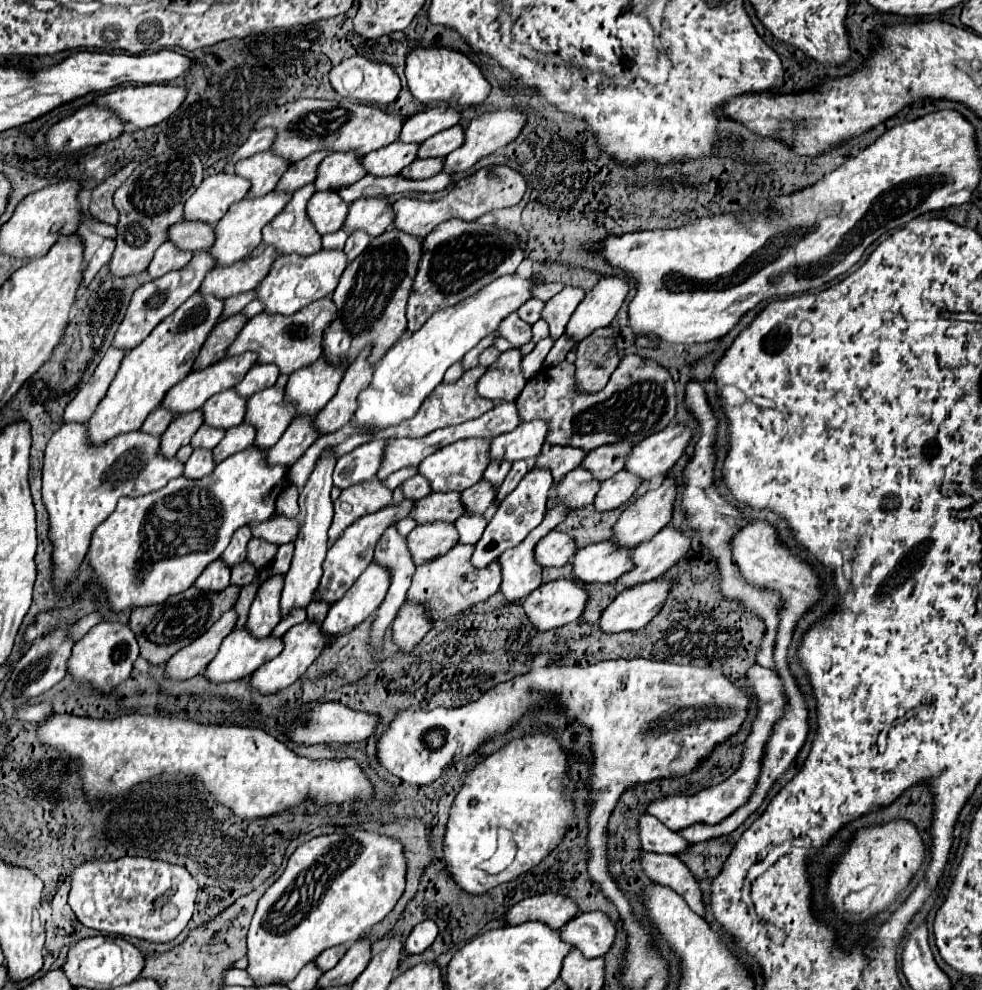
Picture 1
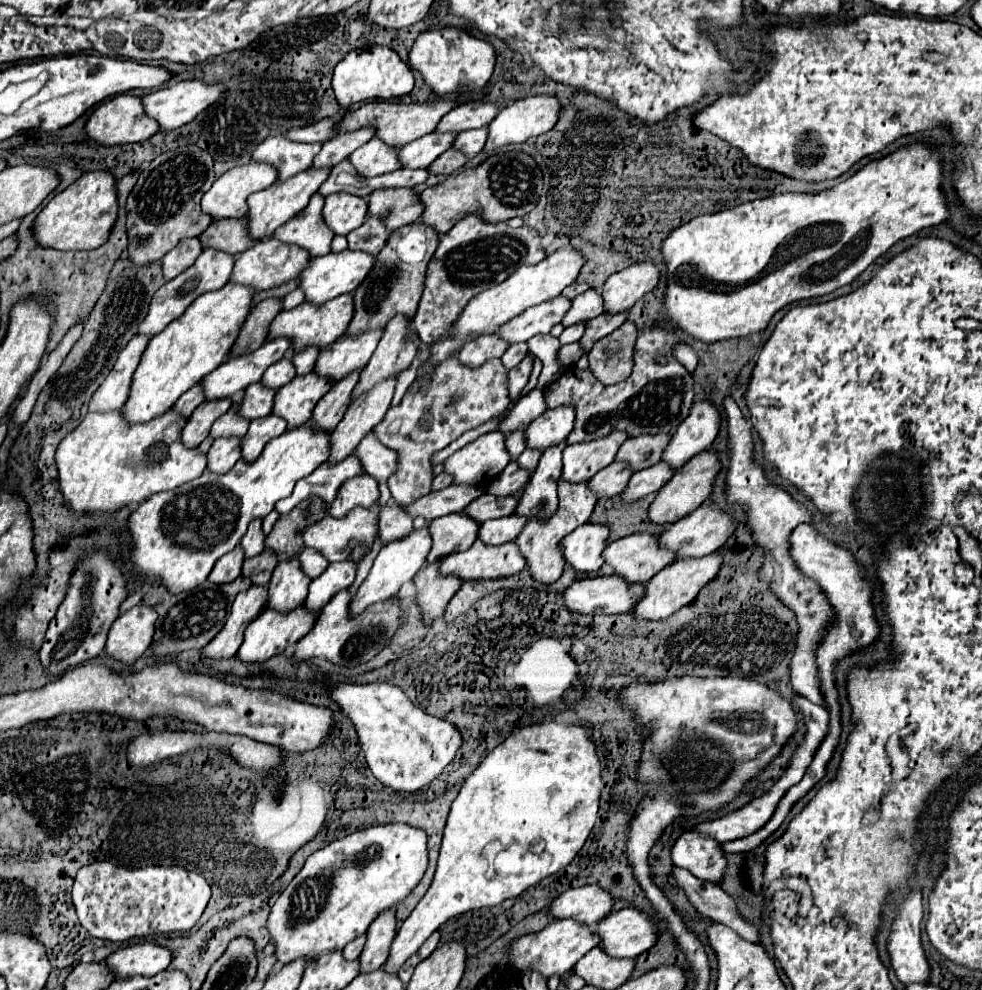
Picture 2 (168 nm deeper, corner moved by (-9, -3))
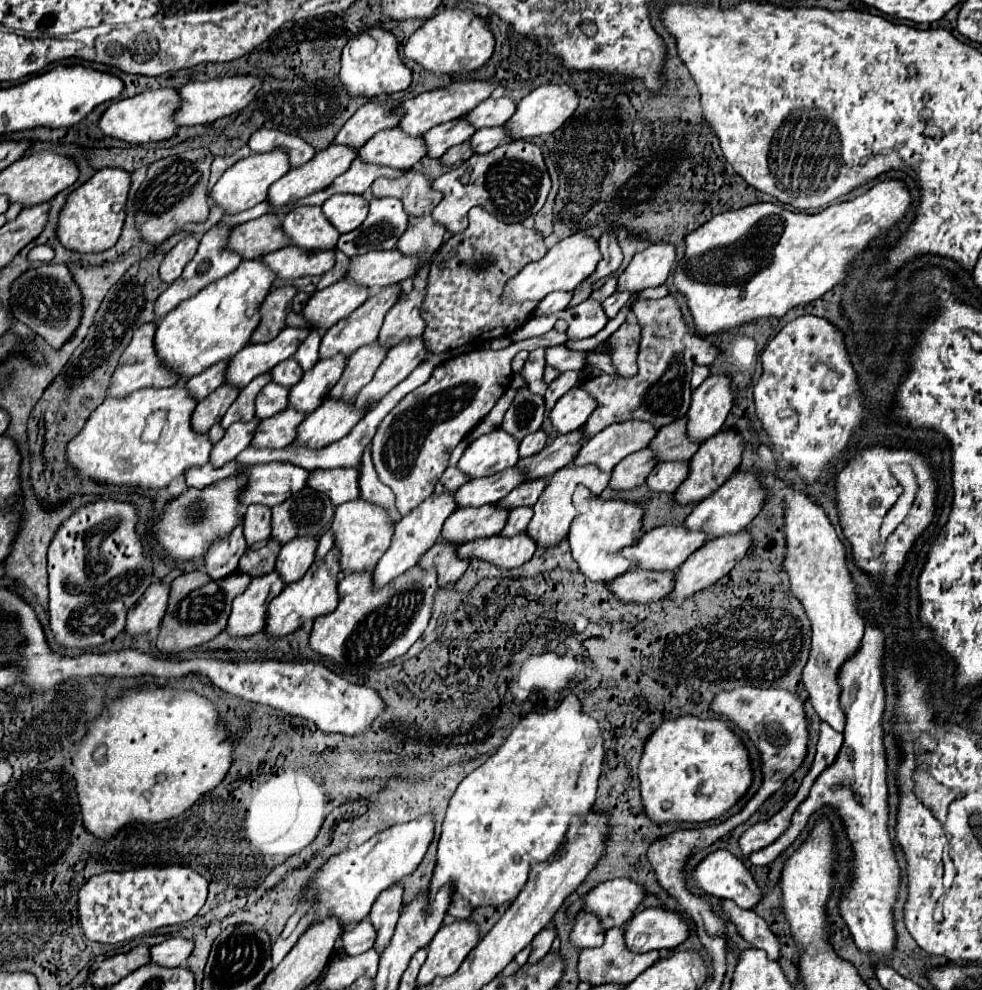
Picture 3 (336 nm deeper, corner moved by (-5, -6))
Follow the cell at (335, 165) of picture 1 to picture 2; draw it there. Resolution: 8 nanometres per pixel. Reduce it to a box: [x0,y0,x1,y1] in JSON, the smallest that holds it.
[349,136,403,178]

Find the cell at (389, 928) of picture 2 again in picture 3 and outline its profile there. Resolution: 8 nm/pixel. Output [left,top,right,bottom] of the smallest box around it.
[369,885,403,953]

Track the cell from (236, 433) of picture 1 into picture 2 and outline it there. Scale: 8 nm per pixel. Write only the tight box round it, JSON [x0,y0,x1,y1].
[241,414,287,460]

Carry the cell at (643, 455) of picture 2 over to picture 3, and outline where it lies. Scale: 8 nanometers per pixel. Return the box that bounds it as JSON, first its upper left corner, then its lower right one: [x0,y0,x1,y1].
[647,419,699,461]

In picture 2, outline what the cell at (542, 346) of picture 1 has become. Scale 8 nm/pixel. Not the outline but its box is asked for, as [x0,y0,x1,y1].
[559,322,585,344]

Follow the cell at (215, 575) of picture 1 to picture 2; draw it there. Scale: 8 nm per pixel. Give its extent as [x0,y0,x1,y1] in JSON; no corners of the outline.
[209,544,245,584]

